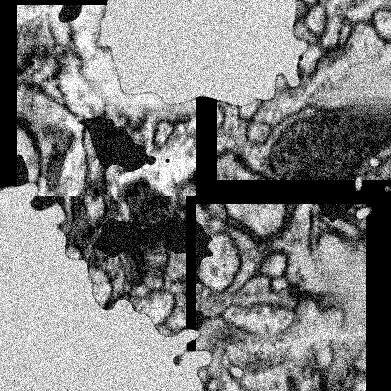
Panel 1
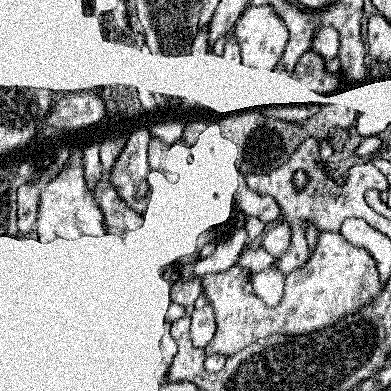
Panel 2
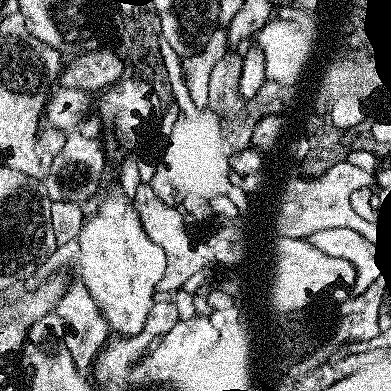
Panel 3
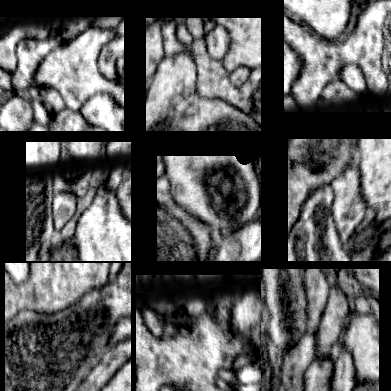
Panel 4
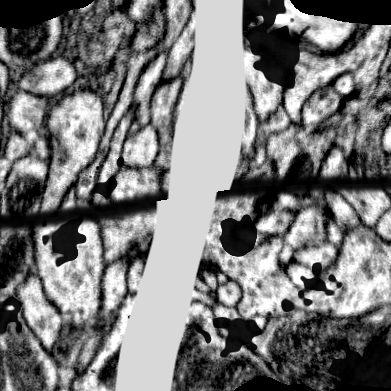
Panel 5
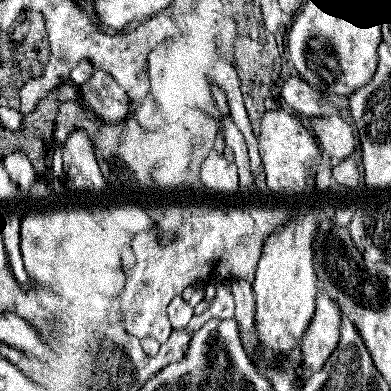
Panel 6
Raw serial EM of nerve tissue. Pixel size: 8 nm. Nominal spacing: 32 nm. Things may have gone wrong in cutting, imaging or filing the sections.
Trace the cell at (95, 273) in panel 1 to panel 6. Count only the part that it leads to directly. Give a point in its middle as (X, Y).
(291, 156)

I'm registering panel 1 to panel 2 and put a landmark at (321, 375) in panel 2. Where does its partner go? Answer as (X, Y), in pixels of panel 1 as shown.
(343, 153)

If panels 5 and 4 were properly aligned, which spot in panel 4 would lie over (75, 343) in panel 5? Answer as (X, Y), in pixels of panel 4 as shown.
(370, 239)

